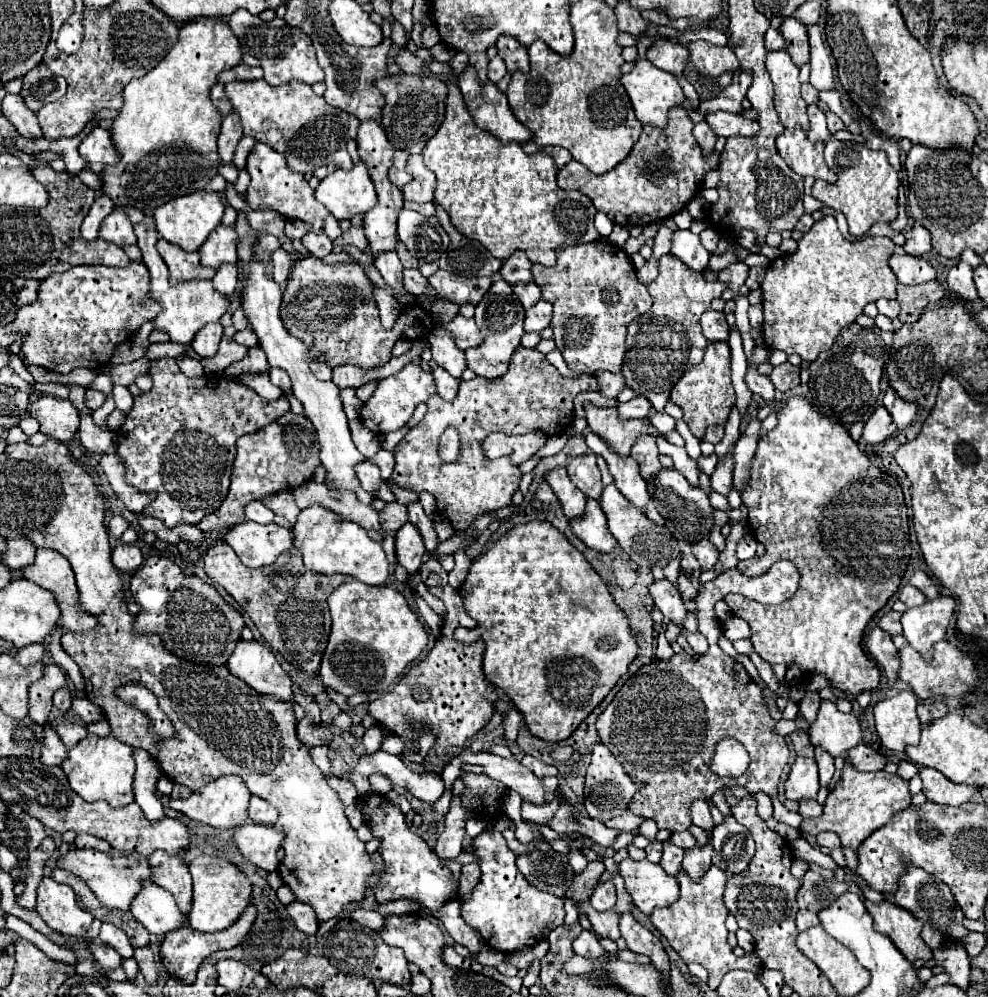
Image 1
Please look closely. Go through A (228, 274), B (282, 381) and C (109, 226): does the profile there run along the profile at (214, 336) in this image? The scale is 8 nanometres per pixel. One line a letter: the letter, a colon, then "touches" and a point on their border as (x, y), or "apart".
A: apart
B: apart
C: apart

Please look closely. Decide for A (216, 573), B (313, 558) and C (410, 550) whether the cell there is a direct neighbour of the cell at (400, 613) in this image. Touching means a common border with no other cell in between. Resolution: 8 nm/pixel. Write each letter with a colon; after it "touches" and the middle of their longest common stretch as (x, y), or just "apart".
A: touches (330, 625)
B: touches (366, 583)
C: apart

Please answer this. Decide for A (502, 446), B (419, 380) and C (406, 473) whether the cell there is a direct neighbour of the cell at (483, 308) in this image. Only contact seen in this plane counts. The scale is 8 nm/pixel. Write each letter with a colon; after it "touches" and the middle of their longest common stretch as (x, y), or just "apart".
A: apart
B: apart
C: touches (505, 372)

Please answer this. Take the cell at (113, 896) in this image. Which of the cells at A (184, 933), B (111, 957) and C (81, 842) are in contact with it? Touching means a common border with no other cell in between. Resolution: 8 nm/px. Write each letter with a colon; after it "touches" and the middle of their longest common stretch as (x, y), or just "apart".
A: apart
B: apart
C: touches (92, 848)

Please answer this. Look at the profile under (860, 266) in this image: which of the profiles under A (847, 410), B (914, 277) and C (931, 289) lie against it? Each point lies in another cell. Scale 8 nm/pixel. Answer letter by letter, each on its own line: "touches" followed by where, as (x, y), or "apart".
A: touches (833, 342)
B: touches (891, 268)
C: touches (895, 290)

